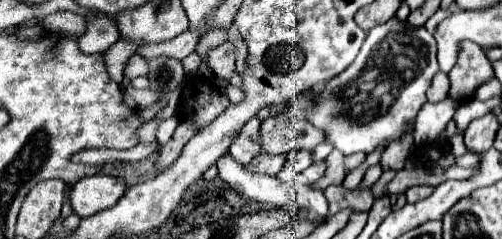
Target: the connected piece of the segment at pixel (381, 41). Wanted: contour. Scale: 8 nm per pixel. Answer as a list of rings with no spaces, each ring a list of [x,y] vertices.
[[[393,17],[381,25],[375,25],[367,33],[367,39],[365,39],[357,59],[353,61],[353,65],[349,65],[349,69],[345,69],[341,75],[333,77],[319,93],[315,93],[313,109],[303,109],[303,107],[299,107],[297,101],[293,101],[287,105],[285,115],[293,123],[307,121],[313,127],[321,129],[325,133],[325,141],[331,143],[335,149],[339,149],[343,155],[353,155],[359,151],[369,155],[369,153],[377,151],[379,147],[385,149],[391,141],[397,141],[405,133],[413,135],[415,127],[411,123],[417,117],[423,103],[427,101],[425,93],[431,87],[431,81],[437,71],[439,71],[439,63],[437,63],[435,37],[425,27],[413,29],[405,21],[399,21],[397,17]]]

